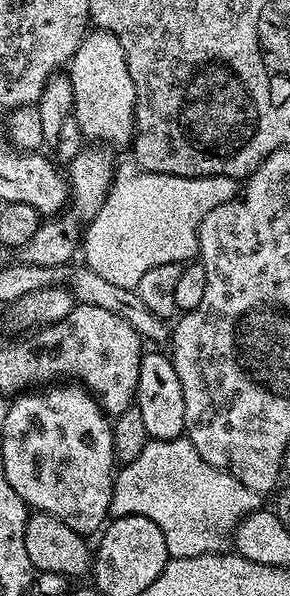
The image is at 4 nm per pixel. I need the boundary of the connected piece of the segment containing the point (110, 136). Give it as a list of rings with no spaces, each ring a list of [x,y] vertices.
[[[94,28],[86,32],[67,66],[67,74],[74,88],[71,117],[79,123],[82,138],[86,142],[100,143],[105,147],[128,146],[135,132],[133,112],[137,96],[131,71],[125,62],[123,43],[119,43],[119,39],[115,39],[115,35],[106,29]]]

